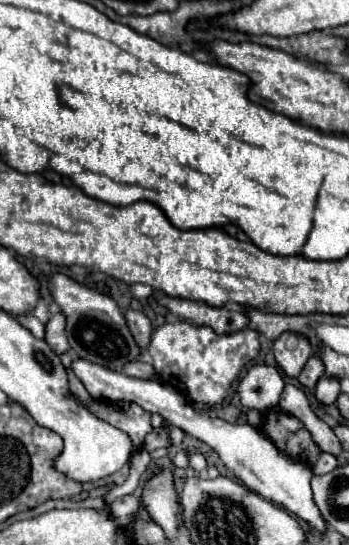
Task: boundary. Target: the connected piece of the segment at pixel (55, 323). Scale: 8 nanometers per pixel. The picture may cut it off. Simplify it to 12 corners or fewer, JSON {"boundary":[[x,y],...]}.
{"boundary":[[63,311],[47,321],[45,341],[61,355],[69,349]]}

